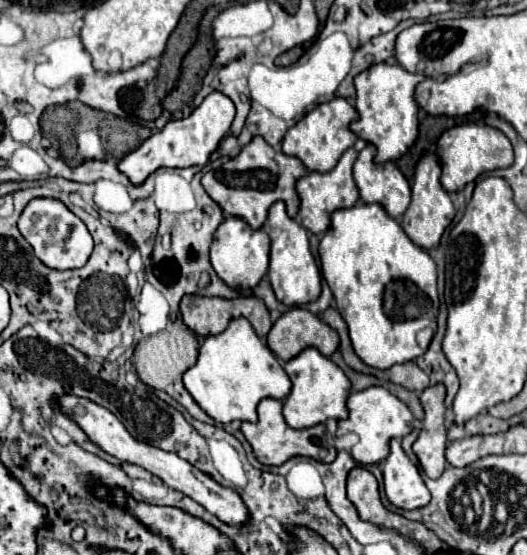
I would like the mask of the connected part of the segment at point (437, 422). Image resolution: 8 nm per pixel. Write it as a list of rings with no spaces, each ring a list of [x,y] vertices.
[[[437,383],[427,387],[421,393],[421,405],[425,409],[423,429],[419,439],[413,443],[413,453],[417,455],[421,467],[431,479],[441,477],[447,467],[445,447],[447,447],[447,429],[445,429],[445,385]]]

